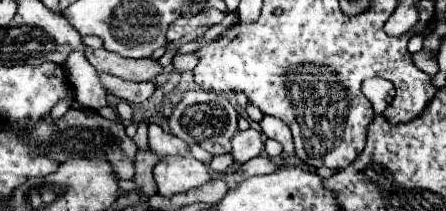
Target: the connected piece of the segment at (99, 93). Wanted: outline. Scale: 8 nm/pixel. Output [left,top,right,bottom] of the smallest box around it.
[66,49,106,109]

